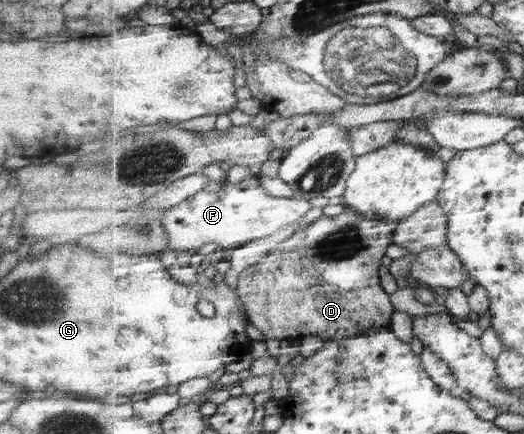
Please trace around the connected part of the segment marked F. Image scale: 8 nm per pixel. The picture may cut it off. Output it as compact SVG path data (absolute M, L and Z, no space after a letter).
M251 176L236 185L227 181L210 181L210 185L206 185L198 195L172 206L161 223L170 234L168 251L176 254L189 252L192 255L198 254L208 243L217 244L222 251L238 249L250 241L270 237L276 231L298 223L310 209L312 205L305 198L272 197L260 185L259 177Z

